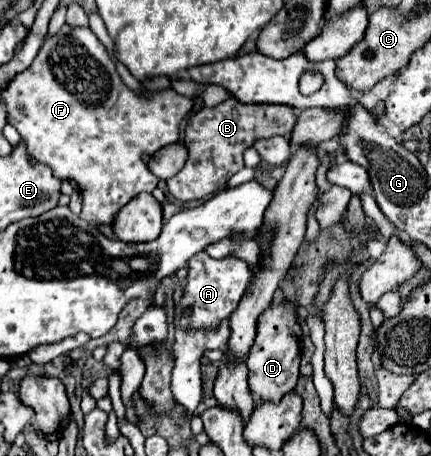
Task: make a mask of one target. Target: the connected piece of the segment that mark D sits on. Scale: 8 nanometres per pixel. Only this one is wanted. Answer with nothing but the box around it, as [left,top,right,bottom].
[247,304,301,402]

